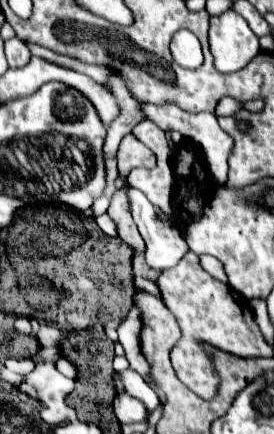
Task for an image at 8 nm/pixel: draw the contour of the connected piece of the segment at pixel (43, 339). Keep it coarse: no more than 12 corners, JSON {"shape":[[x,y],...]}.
{"shape":[[42,325],[38,341],[46,347],[58,345],[64,331]]}

